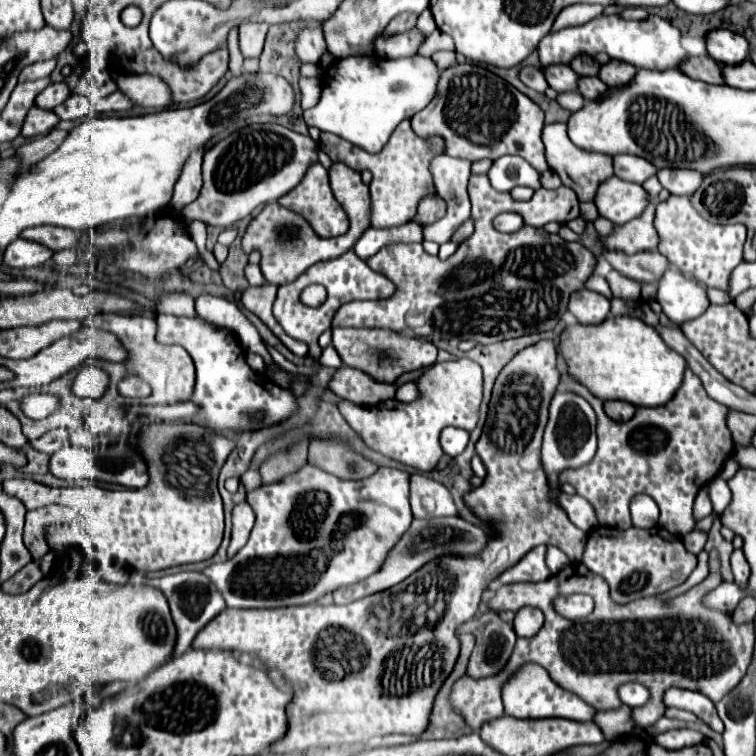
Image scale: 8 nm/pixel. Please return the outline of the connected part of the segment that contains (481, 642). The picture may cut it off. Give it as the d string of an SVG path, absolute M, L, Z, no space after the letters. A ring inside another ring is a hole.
M486 611L480 619L474 619L470 627L470 633L476 637L476 647L470 655L466 675L472 679L490 677L506 665L516 643L516 633L494 611Z

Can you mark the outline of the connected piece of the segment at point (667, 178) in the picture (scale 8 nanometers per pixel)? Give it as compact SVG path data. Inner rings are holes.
M660 169L658 179L672 195L692 195L702 181L702 173L692 169Z

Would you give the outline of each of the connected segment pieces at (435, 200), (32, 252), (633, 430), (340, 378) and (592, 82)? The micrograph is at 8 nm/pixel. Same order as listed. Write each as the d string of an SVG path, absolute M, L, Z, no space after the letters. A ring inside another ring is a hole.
M428 195L428 199L420 201L420 207L416 211L416 223L420 225L430 225L434 221L438 221L446 211L446 203L444 199L440 199L438 195Z
M16 239L16 243L10 243L4 251L4 265L16 269L28 269L28 267L44 265L52 255L54 251L48 251L48 247L44 247L42 243Z
M558 359L558 369L562 371L568 389L588 399L598 417L598 451L594 459L580 469L562 471L560 481L574 485L576 493L594 505L600 525L618 529L632 527L628 503L634 495L646 493L660 507L660 527L678 537L688 535L696 525L692 505L698 491L720 473L734 449L726 425L728 407L710 399L700 379L686 369L680 391L676 391L666 405L638 407L636 415L628 423L618 423L604 413L598 397L566 373L566 363L562 359Z
M342 365L334 373L328 387L338 397L364 407L388 401L396 393L396 383L376 383L376 379L372 379L368 373L362 373L360 369L352 369L346 365Z
M578 77L580 79L580 95L586 99L586 101L594 101L598 99L608 87L598 79L598 77Z

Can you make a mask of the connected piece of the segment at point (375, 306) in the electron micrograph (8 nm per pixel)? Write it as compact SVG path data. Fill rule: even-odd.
M480 211L480 215L476 215L476 223L474 223L474 235L468 237L464 243L460 243L458 251L448 257L446 261L440 261L438 257L432 257L428 255L420 243L410 243L410 245L390 245L390 247L384 247L382 251L378 251L374 257L370 257L366 263L370 269L386 275L390 281L396 283L398 287L398 293L386 301L350 301L346 305L342 305L334 319L332 319L332 327L368 327L368 329L390 329L390 331L396 331L396 333L402 333L404 329L412 329L416 337L428 337L428 335L438 335L438 337L444 337L444 339L452 339L452 337L458 337L458 339L472 339L476 343L498 343L498 341L504 341L504 339L512 339L512 337L522 337L522 335L530 335L530 333L542 333L542 331L550 331L558 321L560 317L566 313L568 309L568 297L570 293L578 291L584 287L586 279L592 275L594 271L594 257L592 253L582 247L580 243L566 243L564 239L560 239L558 235L550 235L546 233L544 229L536 229L536 227L522 227L520 231L514 231L514 233L500 233L492 227L492 219L498 215L498 211Z

